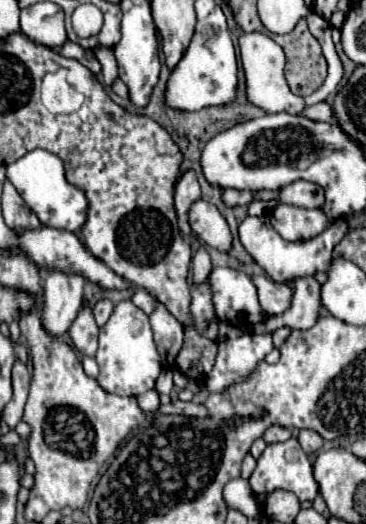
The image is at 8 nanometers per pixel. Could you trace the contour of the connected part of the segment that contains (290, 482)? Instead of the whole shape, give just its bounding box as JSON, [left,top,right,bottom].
[249,439,319,501]

